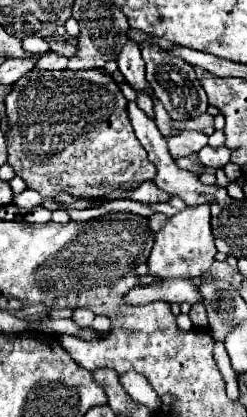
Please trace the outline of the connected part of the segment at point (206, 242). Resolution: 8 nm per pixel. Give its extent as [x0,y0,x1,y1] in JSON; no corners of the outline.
[148,204,214,278]

